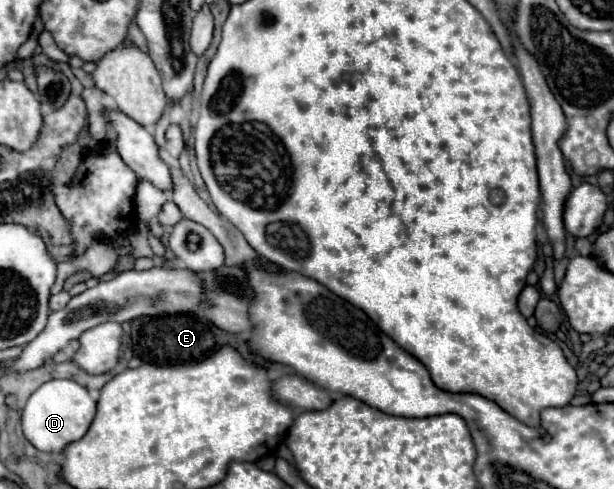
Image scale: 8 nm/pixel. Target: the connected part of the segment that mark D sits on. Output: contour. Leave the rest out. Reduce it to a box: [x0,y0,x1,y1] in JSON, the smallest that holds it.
[22,380,96,454]

